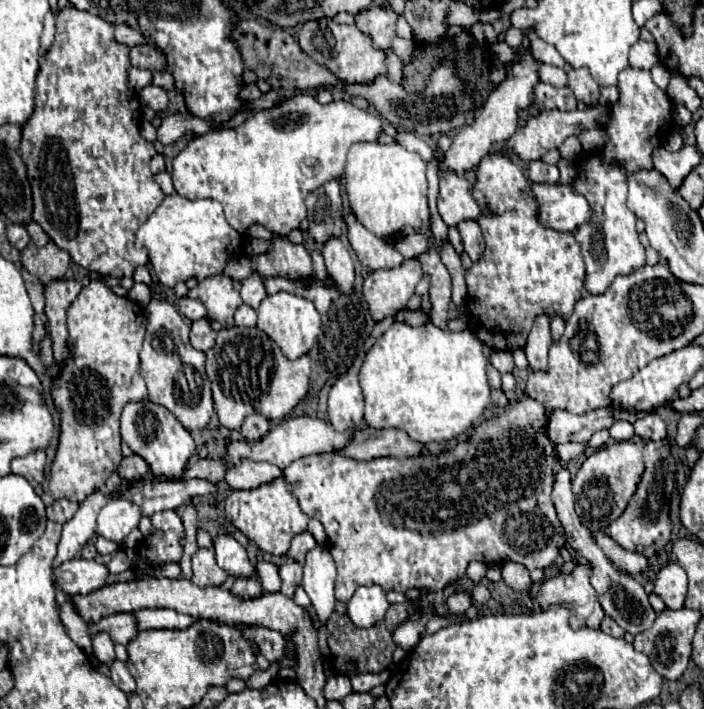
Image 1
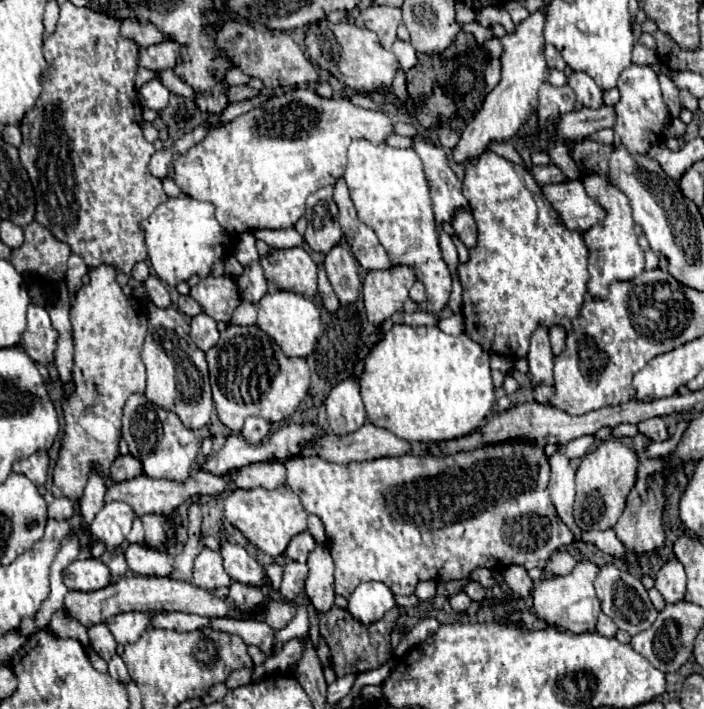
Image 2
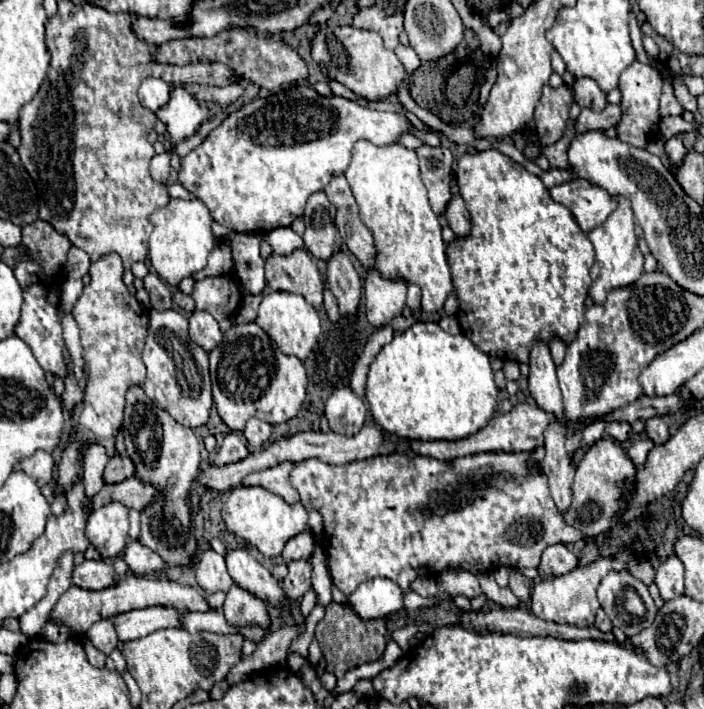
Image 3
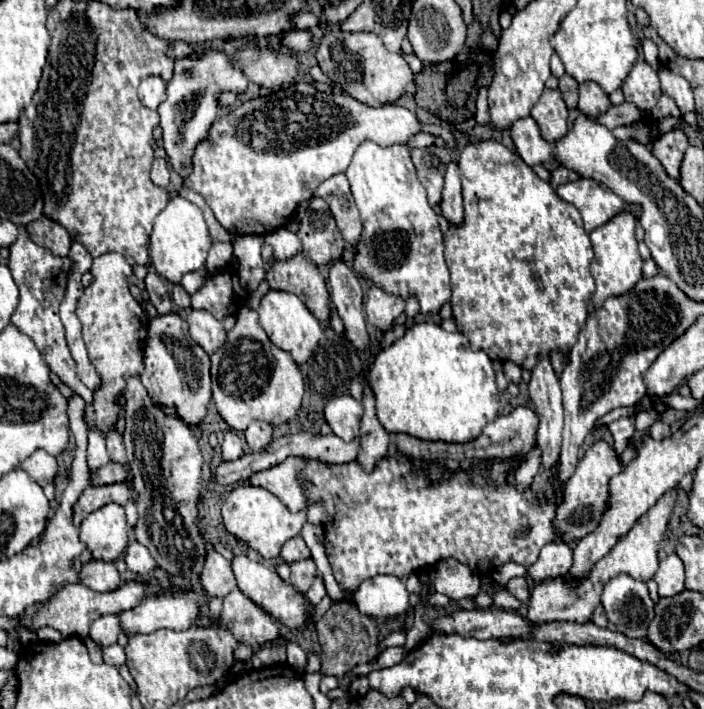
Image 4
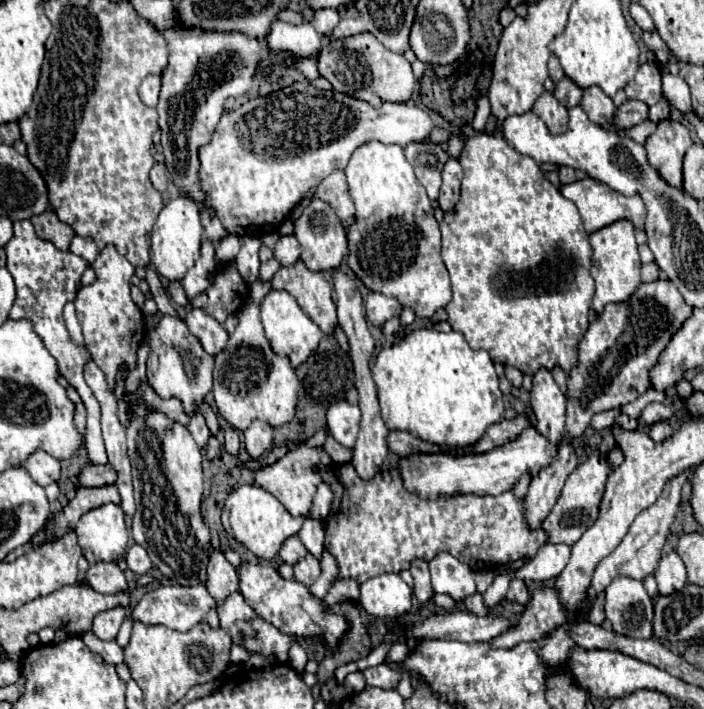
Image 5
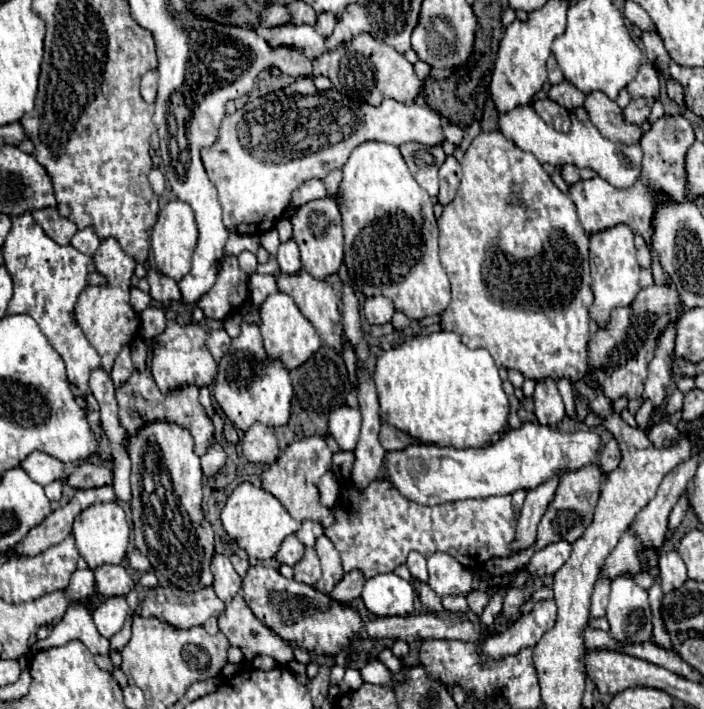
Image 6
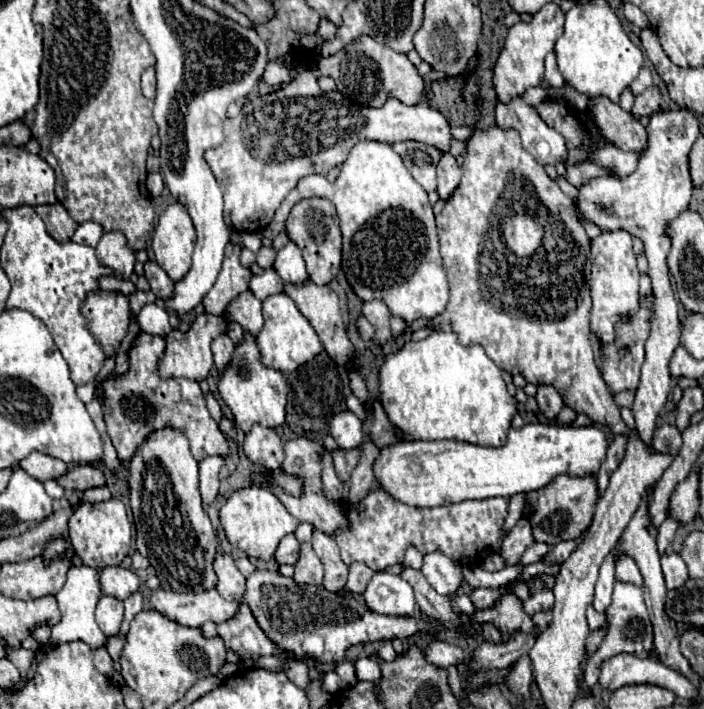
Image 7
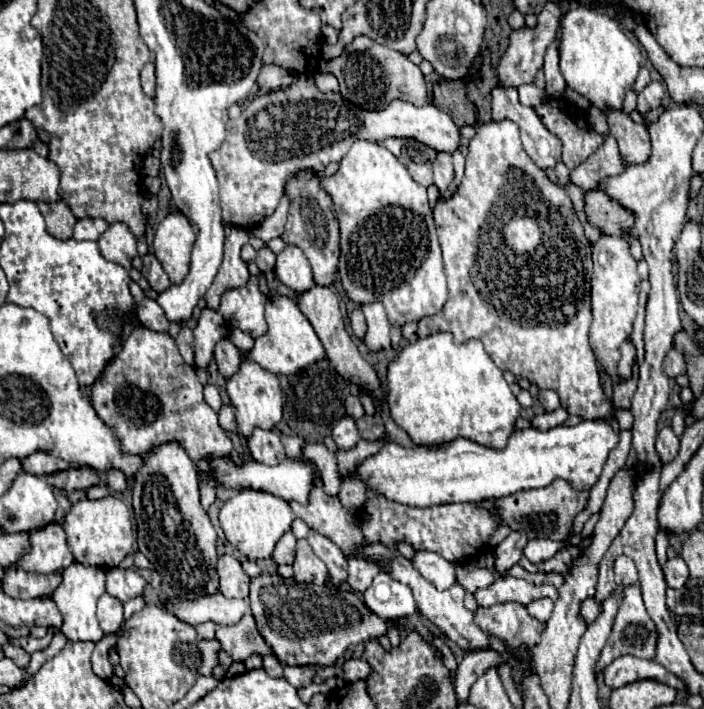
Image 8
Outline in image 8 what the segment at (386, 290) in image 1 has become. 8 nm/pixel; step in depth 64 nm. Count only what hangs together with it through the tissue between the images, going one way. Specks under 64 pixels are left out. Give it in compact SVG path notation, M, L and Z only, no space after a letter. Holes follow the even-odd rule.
M372 302L362 306L362 312L366 316L366 336L364 336L364 344L368 350L372 352L380 352L384 348L390 346L390 322L388 316L384 312L384 306L380 302Z

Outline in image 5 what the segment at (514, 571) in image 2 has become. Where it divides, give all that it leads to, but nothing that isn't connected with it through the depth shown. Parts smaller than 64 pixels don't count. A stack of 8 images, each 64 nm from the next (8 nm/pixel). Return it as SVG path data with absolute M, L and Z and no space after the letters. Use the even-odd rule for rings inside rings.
M512 580L510 582L506 600L508 602L518 602L518 604L526 604L530 600L530 594L528 594L528 590L526 590L526 586L524 586L522 580Z

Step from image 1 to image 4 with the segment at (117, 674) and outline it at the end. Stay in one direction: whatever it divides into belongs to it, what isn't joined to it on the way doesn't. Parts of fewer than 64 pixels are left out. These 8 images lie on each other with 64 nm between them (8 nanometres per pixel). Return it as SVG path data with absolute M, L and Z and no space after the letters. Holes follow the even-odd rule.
M112 644L112 646L104 646L100 648L102 650L102 656L104 656L104 662L106 664L112 664L112 666L122 666L124 664L124 648L118 646L118 644Z

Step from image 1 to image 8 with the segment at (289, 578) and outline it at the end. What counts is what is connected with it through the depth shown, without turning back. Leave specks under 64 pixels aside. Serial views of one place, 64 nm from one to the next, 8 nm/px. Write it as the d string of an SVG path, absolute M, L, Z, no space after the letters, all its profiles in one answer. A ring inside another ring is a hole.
M298 540L298 544L296 544L296 560L294 560L292 568L294 568L296 582L326 584L330 578L326 564L312 552L312 548L306 540Z

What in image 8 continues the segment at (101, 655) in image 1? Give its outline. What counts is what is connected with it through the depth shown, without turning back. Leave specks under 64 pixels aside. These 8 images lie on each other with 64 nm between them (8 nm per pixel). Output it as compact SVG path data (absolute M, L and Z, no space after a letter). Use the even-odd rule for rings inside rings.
M102 594L98 600L98 622L104 634L116 632L124 622L122 602L110 594Z

